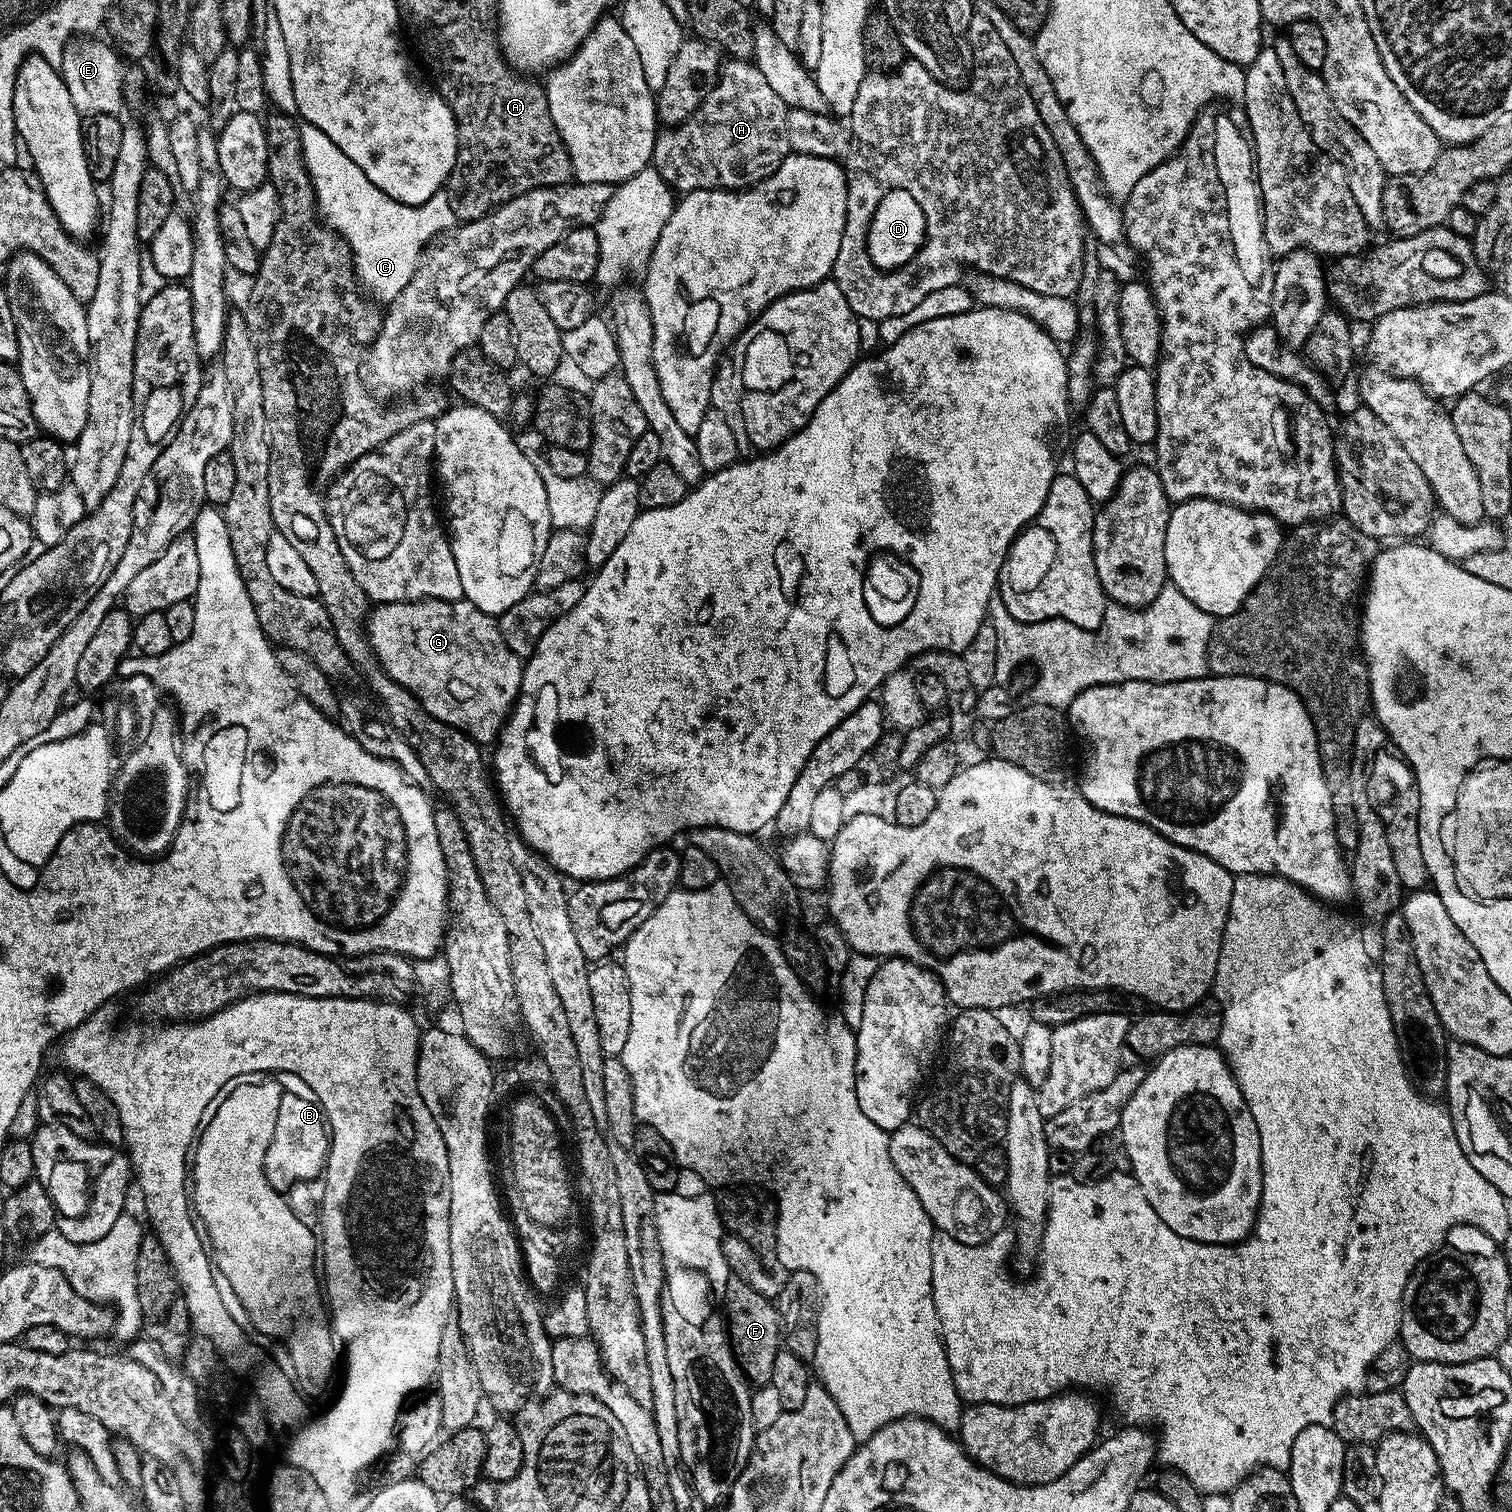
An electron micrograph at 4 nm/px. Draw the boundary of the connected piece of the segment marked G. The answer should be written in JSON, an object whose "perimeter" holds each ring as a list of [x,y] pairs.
{"perimeter":[[[407,600],[401,604],[376,604],[366,621],[368,640],[380,667],[400,683],[439,722],[448,723],[477,742],[497,739],[522,686],[523,659],[506,646],[497,617],[487,616],[469,600]]]}

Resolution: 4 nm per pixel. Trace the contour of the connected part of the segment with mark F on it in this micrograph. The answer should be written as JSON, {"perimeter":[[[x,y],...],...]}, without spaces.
{"perimeter":[[[731,1275],[722,1299],[724,1299],[724,1320],[729,1344],[732,1346],[736,1363],[745,1379],[756,1386],[771,1383],[774,1363],[778,1353],[782,1351],[783,1324],[780,1320],[779,1307],[769,1296],[759,1294],[742,1278]]]}

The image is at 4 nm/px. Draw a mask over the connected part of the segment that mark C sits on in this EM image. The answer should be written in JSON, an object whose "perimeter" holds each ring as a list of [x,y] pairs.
{"perimeter":[[[300,124],[300,141],[316,191],[316,211],[320,219],[348,243],[357,281],[377,301],[391,302],[398,298],[398,294],[406,290],[406,282],[410,282],[420,262],[420,253],[453,227],[454,217],[447,195],[439,191],[424,204],[404,205],[404,212],[400,212],[396,220],[400,220],[400,236],[408,236],[408,240],[364,240],[364,192],[368,192],[370,178],[366,178],[363,170],[354,166],[354,162],[350,162],[350,158],[346,158],[346,154],[342,154],[342,150],[338,150],[338,146],[334,146],[334,142],[330,142],[330,138],[313,124]]]}

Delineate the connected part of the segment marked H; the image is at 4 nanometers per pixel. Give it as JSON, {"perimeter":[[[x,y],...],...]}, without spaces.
{"perimeter":[[[731,58],[723,61],[716,78],[716,85],[708,91],[708,97],[693,112],[691,118],[681,124],[656,133],[656,145],[652,151],[651,167],[677,193],[693,192],[699,188],[743,190],[763,185],[769,174],[789,155],[786,138],[786,114],[788,105],[770,90],[766,78],[757,70],[755,63]]]}

